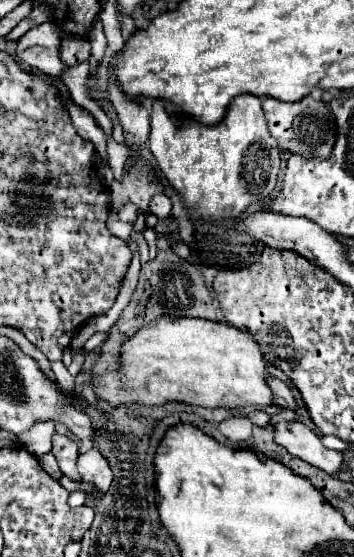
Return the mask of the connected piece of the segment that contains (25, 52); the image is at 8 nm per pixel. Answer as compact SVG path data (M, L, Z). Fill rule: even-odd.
M46 22L28 30L18 40L16 54L30 68L52 76L62 76L64 70L68 68L60 60L60 38L58 38L58 26L54 22Z

